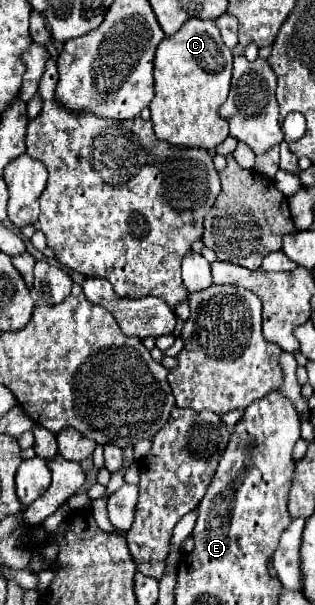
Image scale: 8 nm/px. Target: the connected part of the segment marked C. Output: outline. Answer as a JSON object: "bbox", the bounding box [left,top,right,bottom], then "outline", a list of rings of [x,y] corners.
{"bbox":[150,17,232,151],"outline":[[[192,17],[182,25],[178,33],[164,37],[156,49],[156,59],[154,59],[156,95],[150,103],[152,125],[154,125],[156,137],[172,145],[196,147],[196,149],[206,149],[206,151],[218,147],[228,137],[228,121],[224,121],[218,115],[218,109],[228,97],[230,73],[232,73],[232,51],[224,45],[214,21],[202,21],[200,17]]]}

